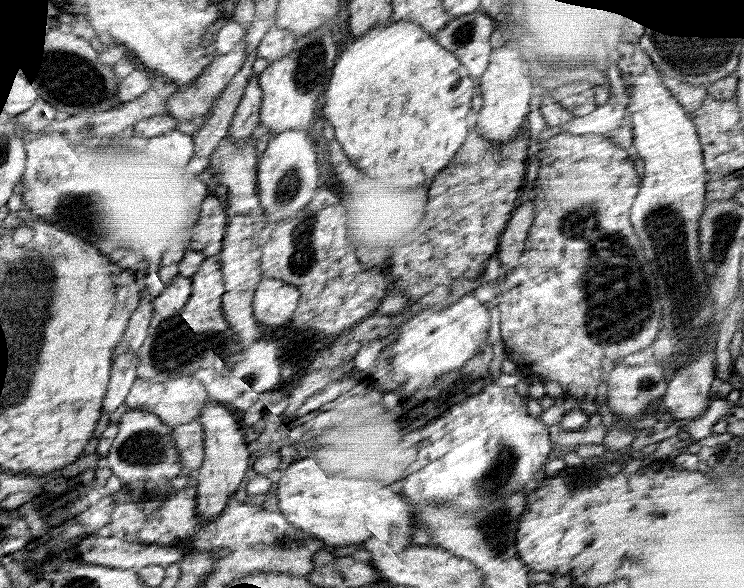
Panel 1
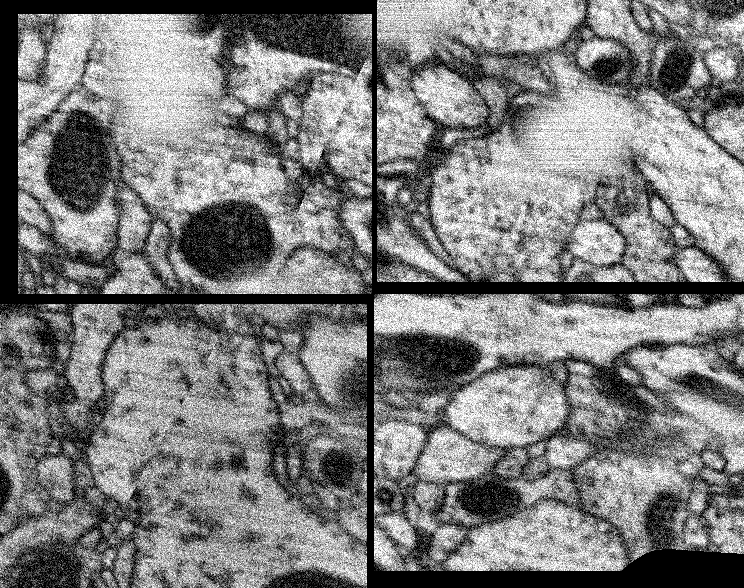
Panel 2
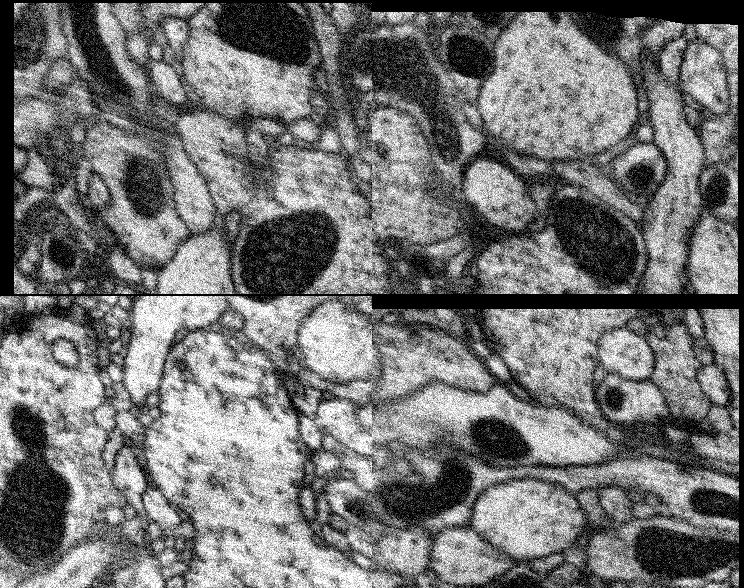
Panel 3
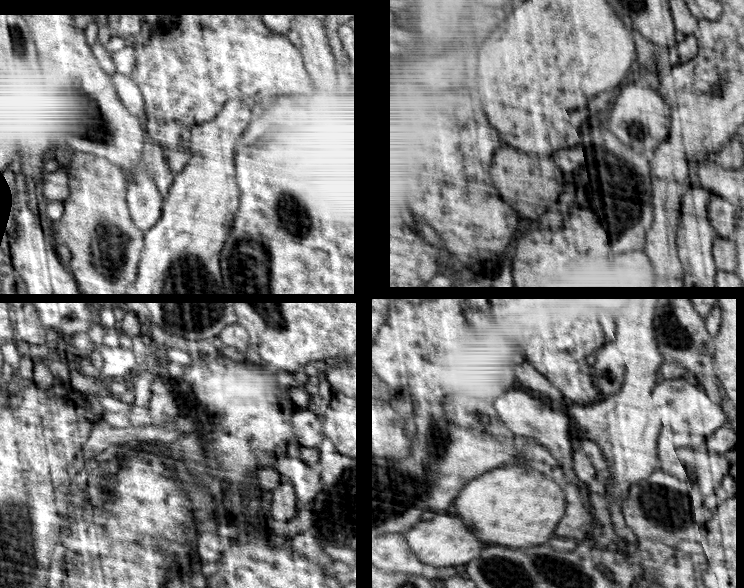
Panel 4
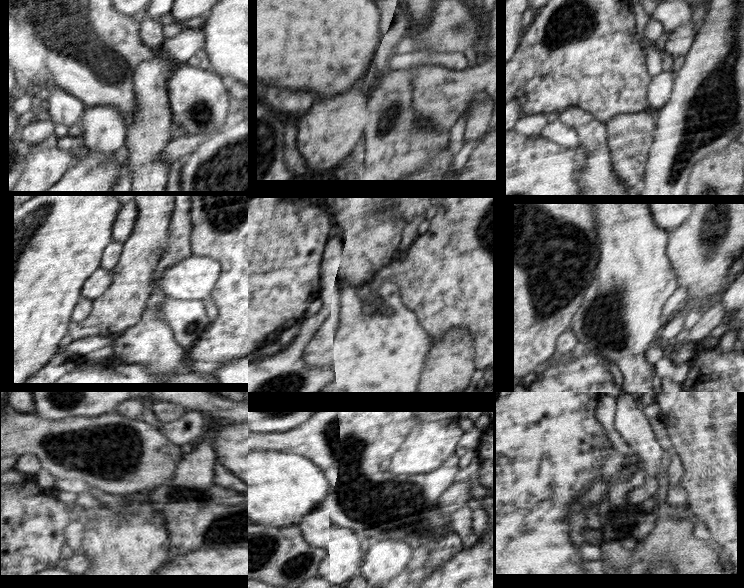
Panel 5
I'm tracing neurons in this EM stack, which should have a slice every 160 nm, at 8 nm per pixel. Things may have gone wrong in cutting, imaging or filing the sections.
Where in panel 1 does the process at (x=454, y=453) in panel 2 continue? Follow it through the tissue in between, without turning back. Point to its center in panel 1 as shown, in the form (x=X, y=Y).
(x=435, y=580)

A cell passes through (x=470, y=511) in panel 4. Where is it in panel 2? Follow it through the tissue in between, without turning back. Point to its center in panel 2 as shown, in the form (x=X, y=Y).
(x=513, y=407)

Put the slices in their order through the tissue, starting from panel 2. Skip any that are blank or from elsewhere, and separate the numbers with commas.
2, 3, 5, 4, 1

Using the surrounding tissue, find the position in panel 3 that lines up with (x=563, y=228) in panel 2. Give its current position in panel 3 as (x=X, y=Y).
(x=599, y=331)

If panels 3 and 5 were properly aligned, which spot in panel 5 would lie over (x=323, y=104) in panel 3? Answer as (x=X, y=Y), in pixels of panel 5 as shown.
(x=525, y=93)

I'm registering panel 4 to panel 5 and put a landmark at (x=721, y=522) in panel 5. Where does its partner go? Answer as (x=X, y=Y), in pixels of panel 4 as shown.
(x=58, y=527)

